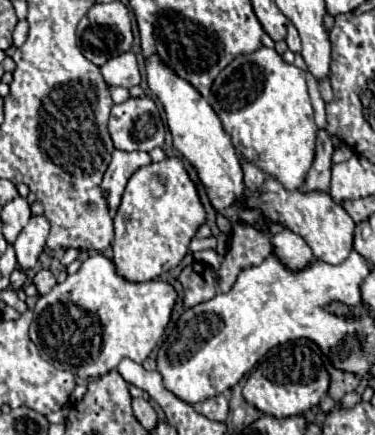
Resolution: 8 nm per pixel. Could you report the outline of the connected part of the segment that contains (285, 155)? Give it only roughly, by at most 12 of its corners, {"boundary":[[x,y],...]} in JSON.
{"boundary":[[267,47],[213,81],[245,159],[305,183],[317,125],[301,69]]}

